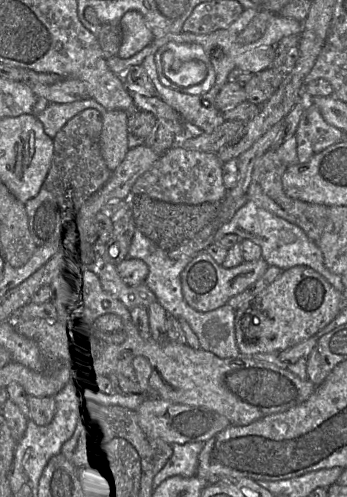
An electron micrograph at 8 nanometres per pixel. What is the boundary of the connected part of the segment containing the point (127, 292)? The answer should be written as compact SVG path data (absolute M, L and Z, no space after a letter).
M105 263L100 269L107 290L119 299L128 309L145 307L157 301L155 294L145 283L129 286L120 278L116 265Z

